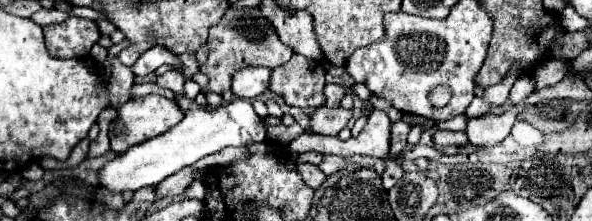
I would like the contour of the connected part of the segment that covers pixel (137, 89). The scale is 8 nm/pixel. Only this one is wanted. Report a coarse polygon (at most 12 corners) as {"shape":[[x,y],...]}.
{"shape":[[155,82],[135,84],[131,94],[135,98],[159,94],[175,100],[171,90],[159,88]]}

